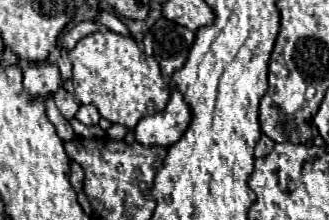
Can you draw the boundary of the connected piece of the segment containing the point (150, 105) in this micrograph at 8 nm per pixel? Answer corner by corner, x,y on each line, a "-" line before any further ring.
97,31
79,39
69,51
69,59
73,63
71,81
75,87
75,101
81,105
95,105
101,117
111,123
121,123
133,129
139,119
163,111
171,97
171,89
163,81
157,59
145,55
133,37
113,31

